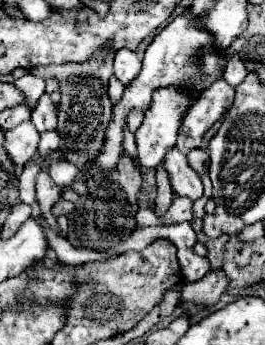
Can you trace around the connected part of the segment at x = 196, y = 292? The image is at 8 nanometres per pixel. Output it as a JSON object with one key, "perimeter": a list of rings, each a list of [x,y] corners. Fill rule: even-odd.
{"perimeter":[[[215,270],[205,274],[201,280],[185,284],[181,290],[181,300],[199,304],[199,306],[213,306],[219,296],[225,292],[227,288],[227,278],[223,270]]]}

